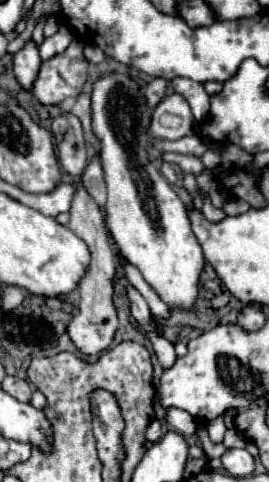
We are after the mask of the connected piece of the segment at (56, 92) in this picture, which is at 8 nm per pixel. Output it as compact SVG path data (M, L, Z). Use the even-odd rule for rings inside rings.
M73 38L65 52L41 64L31 94L45 106L61 104L65 98L77 98L87 82L87 66L83 42Z

